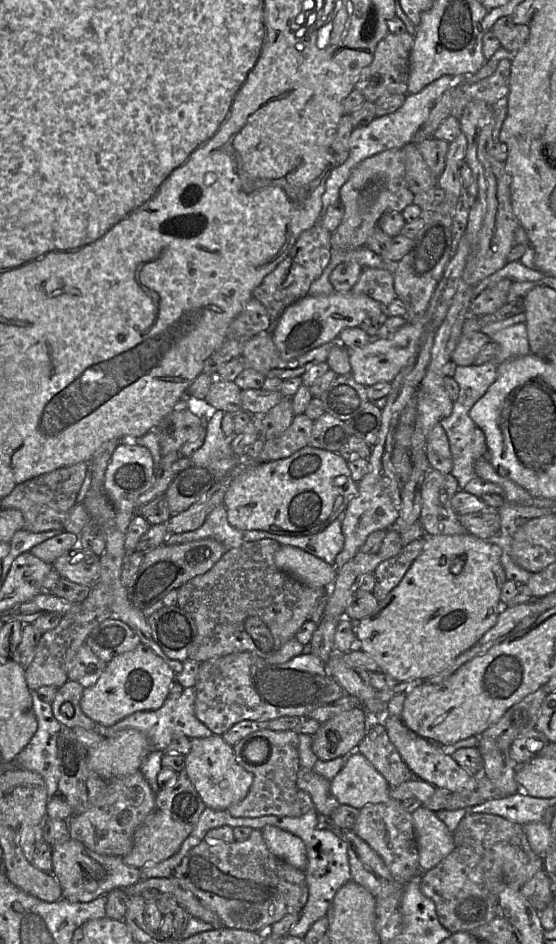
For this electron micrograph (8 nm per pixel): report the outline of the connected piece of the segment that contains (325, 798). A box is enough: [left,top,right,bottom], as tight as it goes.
[297,768,340,816]

